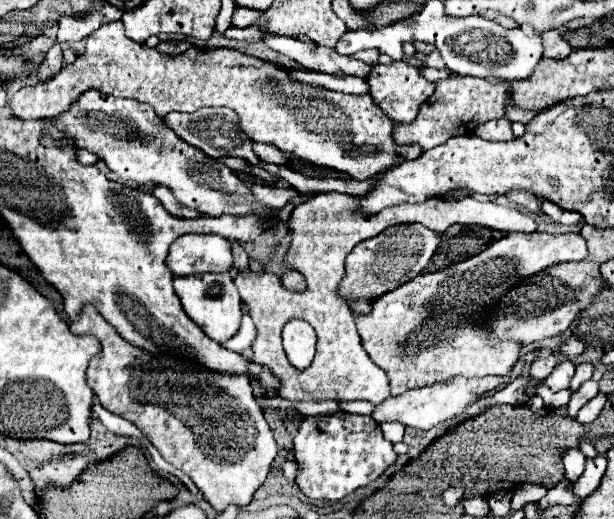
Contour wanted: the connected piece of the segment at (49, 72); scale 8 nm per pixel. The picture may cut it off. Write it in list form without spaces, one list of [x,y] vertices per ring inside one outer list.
[[[56,43],[56,45],[48,51],[46,59],[42,61],[42,67],[40,67],[40,75],[38,75],[38,79],[40,79],[40,81],[50,79],[50,77],[54,77],[56,73],[60,73],[62,67],[64,67],[64,61],[62,61],[62,49],[60,49],[60,45]]]

